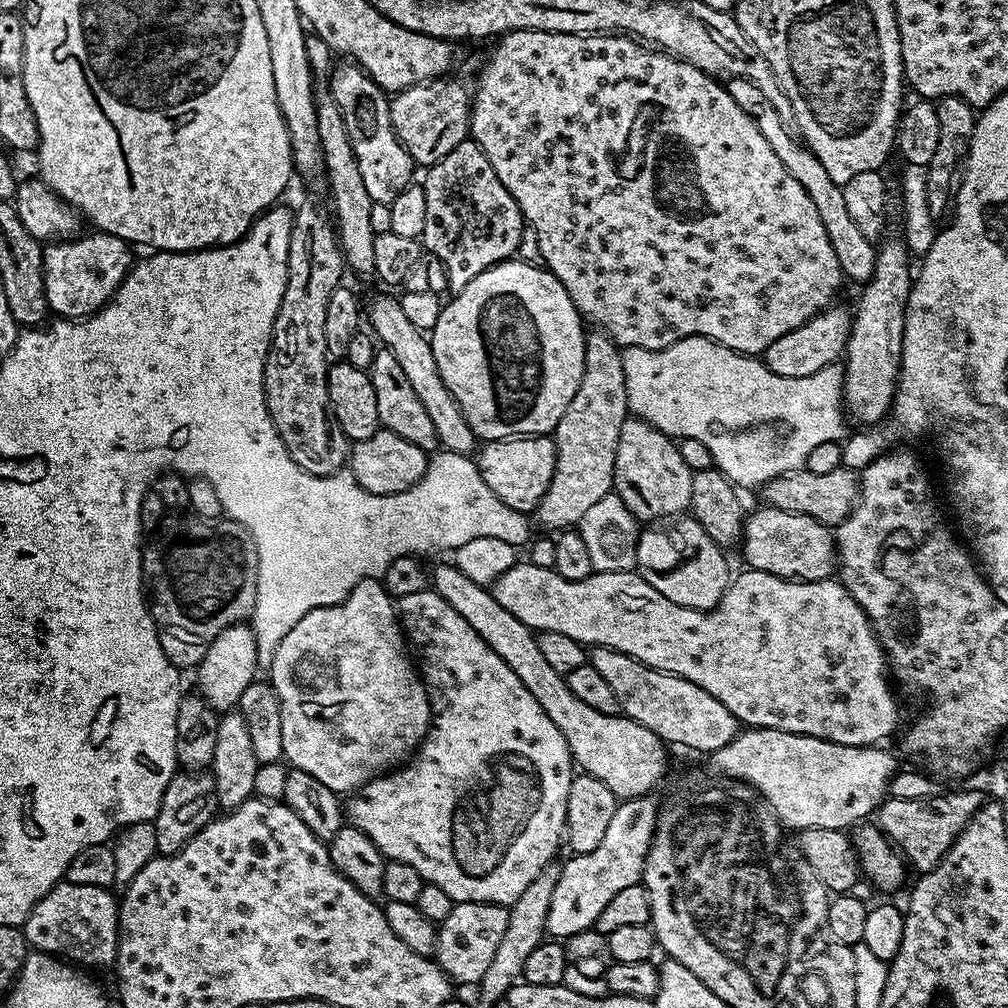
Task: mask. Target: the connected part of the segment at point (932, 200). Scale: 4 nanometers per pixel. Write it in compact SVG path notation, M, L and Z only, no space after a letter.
M944 96L937 101L939 140L937 151L928 167L926 198L930 216L937 222L949 219L956 205L957 194L964 181L964 166L967 163L968 146L971 144L973 130L976 127L976 112L960 96Z

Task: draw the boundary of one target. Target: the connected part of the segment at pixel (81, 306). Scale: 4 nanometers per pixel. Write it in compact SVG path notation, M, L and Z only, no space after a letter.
M96 230L91 234L60 238L43 249L46 302L57 317L83 320L92 316L111 300L132 269L133 245L109 232Z

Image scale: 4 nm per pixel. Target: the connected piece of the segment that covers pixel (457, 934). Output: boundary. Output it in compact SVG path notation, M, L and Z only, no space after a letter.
M453 903L450 914L439 921L434 959L457 985L479 985L482 974L486 974L490 962L494 962L494 950L498 950L498 942L502 942L502 934L506 934L507 929L508 908L503 904Z

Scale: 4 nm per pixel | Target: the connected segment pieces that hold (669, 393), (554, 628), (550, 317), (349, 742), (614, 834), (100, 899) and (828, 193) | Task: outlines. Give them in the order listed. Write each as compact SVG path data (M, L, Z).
M687 336L678 342L674 342L665 348L658 350L646 350L645 348L624 348L621 351L622 370L626 370L626 398L628 399L628 411L635 419L645 420L650 426L662 430L667 436L685 440L686 438L698 438L698 442L704 443L712 455L712 463L726 474L726 478L733 484L744 488L759 489L770 478L778 478L791 472L799 472L808 463L810 450L814 450L821 442L831 440L840 442L845 439L844 420L846 421L846 409L844 407L844 365L837 362L822 366L814 374L806 374L806 378L786 378L782 374L774 374L764 365L763 359L756 356L746 356L742 352L735 352L718 342L714 342L705 336Z
M518 562L513 568L506 570L506 574L502 574L500 580L491 585L490 591L495 600L502 602L502 606L506 606L506 610L510 610L510 614L514 614L514 618L518 618L518 622L522 622L527 628L533 629L537 633L557 632L566 634L585 646L613 648L622 654L641 660L646 666L659 668L660 671L668 672L671 676L686 678L690 682L694 682L694 686L702 686L702 690L706 690L706 694L714 694L714 698L718 698L718 702L722 702L722 706L726 706L726 710L730 710L730 714L734 714L734 718L739 720L741 725L753 728L773 728L783 732L813 736L855 748L876 746L884 742L884 739L896 727L898 727L897 729L901 727L900 708L896 705L896 696L892 693L891 686L888 685L888 664L884 661L886 649L880 639L876 637L872 623L869 622L862 606L858 606L858 602L849 594L843 583L836 581L835 584L834 581L835 579L832 578L827 580L787 580L784 576L775 576L769 572L744 570L737 580L735 577L729 583L728 589L724 591L724 597L716 603L715 608L699 612L696 608L678 606L678 602L670 602L670 598L658 594L658 590L654 590L654 586L650 586L635 571L593 571L591 576L581 580L567 580L562 578L562 574L558 574L555 568L534 566L531 562Z
M509 258L478 274L478 278L474 278L461 292L455 293L451 298L453 300L449 304L447 301L441 307L438 322L432 327L430 339L434 350L434 362L438 362L438 374L442 382L446 382L452 397L458 402L472 433L484 442L511 440L514 436L542 436L551 433L558 426L562 414L566 414L566 406L570 406L570 398L574 398L584 373L586 328L583 328L585 325L582 323L582 317L574 306L570 294L566 294L566 286L562 286L556 275L545 267L527 264L519 258Z
M362 579L342 602L310 610L310 614L306 614L306 618L302 618L302 622L298 622L298 626L294 626L294 630L290 630L290 634L286 634L286 638L282 638L282 643L278 645L278 650L272 659L270 671L272 671L270 683L276 692L282 710L283 759L292 768L297 768L306 774L311 774L313 778L318 778L318 782L322 782L322 786L330 786L330 790L334 790L337 794L351 794L361 788L363 784L369 784L374 777L403 765L420 747L421 740L429 730L432 706L428 689L418 675L413 657L406 647L406 637L400 627L397 605L379 579Z
M651 795L647 796L635 796L632 800L620 800L614 810L614 818L610 818L610 827L606 830L606 834L602 838L602 842L598 842L598 846L594 846L594 850L589 852L581 852L573 855L573 860L563 861L560 877L558 878L558 886L554 886L554 894L550 898L550 914L548 915L548 926L546 929L547 935L552 938L567 938L574 934L578 934L579 931L586 931L591 929L595 925L598 914L602 914L602 910L606 910L606 902L610 902L610 898L614 898L614 894L619 894L620 891L626 890L626 886L634 886L641 883L644 875L644 863L648 857L648 851L652 845L652 839L656 833L656 821L658 819L658 807L652 801Z
M67 882L54 885L30 910L22 926L24 939L35 951L46 952L50 956L63 958L80 966L89 964L92 968L111 969L116 962L118 918L120 917L117 897L115 895L112 897L112 894L109 889L98 886L78 886Z
M732 78L727 81L726 87L730 98L738 102L742 114L746 114L746 118L750 118L754 126L758 126L762 138L766 138L770 150L774 150L774 155L778 157L778 162L782 162L782 166L786 166L786 170L790 170L791 176L797 180L798 186L802 186L802 190L810 194L810 202L814 202L814 207L818 210L818 218L822 218L822 226L826 226L826 238L830 238L830 246L834 246L834 254L838 258L841 273L847 279L849 276L857 286L867 284L874 274L877 245L868 240L866 234L858 230L858 222L850 218L850 210L846 210L843 187L836 184L834 178L830 178L830 174L826 174L826 166L818 162L812 149L801 143L794 135L793 129L784 124L782 118L778 118L778 110L774 110L774 102L770 102L770 98L766 98L766 94L758 90L753 80Z

